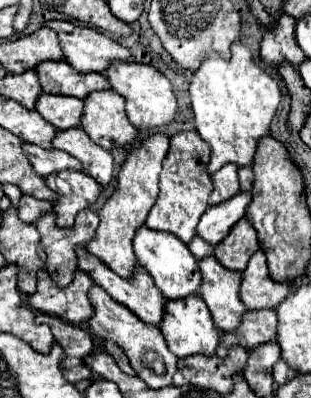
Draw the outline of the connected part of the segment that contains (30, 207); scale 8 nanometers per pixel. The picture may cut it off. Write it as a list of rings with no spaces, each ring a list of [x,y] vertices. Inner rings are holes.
[[[26,194],[20,198],[18,216],[20,216],[22,222],[34,224],[46,212],[52,212],[52,202],[48,202],[48,200],[36,200],[36,198],[26,196]]]

